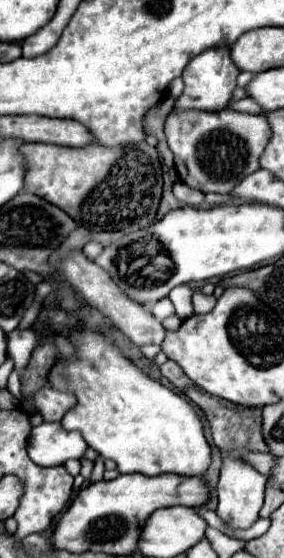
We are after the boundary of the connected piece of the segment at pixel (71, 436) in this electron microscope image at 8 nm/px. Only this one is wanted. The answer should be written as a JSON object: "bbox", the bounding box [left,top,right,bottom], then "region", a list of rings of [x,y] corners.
{"bbox":[29,423,87,467],"region":[[[41,423],[29,435],[29,457],[41,467],[63,465],[67,459],[79,459],[87,443],[81,433],[61,429],[61,423]]]}

